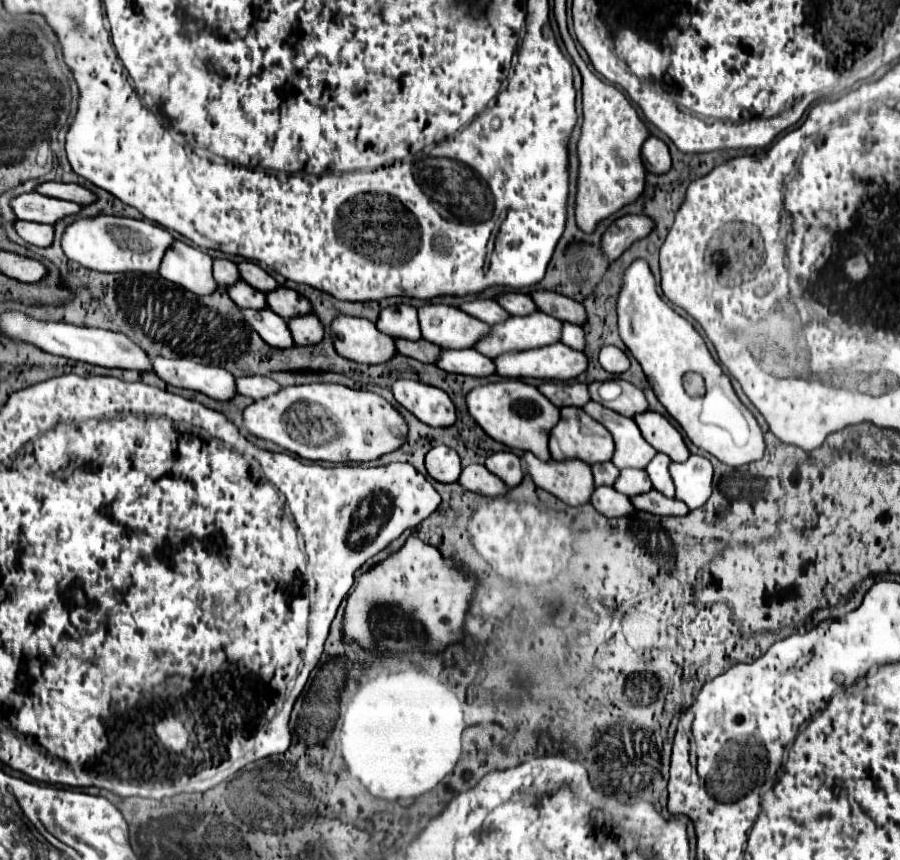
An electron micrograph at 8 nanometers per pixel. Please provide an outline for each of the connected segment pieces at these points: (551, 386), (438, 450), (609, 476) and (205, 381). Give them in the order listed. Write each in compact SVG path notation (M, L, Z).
M545 381L537 387L555 407L575 405L583 407L589 401L585 383L565 383L565 381Z
M437 445L425 455L425 467L427 467L427 473L441 483L455 483L461 473L457 451L445 445Z
M611 461L607 463L595 463L591 465L593 477L595 477L595 485L613 485L613 479L617 479L617 467L613 467Z
M149 355L153 373L167 385L201 391L217 401L231 399L237 391L233 389L233 375L223 367L203 365L193 359L167 359Z

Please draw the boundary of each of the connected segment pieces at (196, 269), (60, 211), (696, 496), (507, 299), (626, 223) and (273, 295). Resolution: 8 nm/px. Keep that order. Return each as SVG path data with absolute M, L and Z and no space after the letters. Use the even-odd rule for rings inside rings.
M173 241L173 245L165 251L159 275L197 295L207 295L213 287L217 287L211 275L211 257L183 241Z
M23 193L19 197L13 197L9 205L17 219L35 223L55 223L57 219L73 215L81 209L81 205L77 203L45 197L39 193Z
M689 455L683 463L669 463L669 473L675 483L675 497L683 501L689 509L705 505L711 495L713 467L705 457Z
M503 293L497 297L497 303L511 315L529 315L529 311L535 311L533 299L523 293Z
M625 215L613 221L601 237L601 255L607 261L615 261L633 241L649 235L649 219L645 215Z
M277 287L273 291L267 291L265 297L267 297L267 307L277 315L281 315L283 319L289 319L299 313L311 313L311 303L293 289Z

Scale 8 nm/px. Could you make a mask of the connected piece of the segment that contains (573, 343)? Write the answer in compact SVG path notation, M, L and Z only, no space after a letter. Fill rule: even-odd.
M563 323L563 329L561 329L561 343L569 345L571 349L579 349L583 351L583 331L581 331L581 325L573 325L573 323Z

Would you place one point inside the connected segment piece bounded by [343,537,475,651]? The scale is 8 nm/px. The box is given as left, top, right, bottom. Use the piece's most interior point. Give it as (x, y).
(429, 588)

